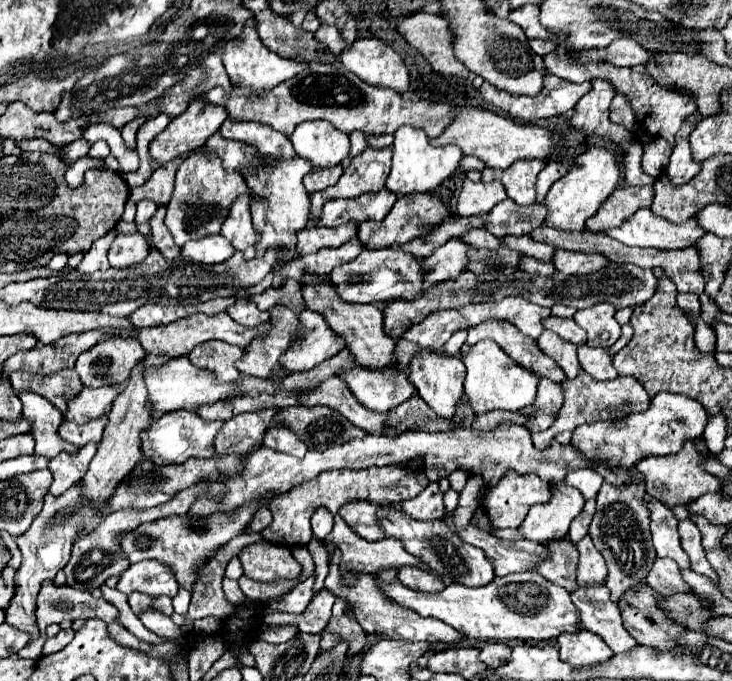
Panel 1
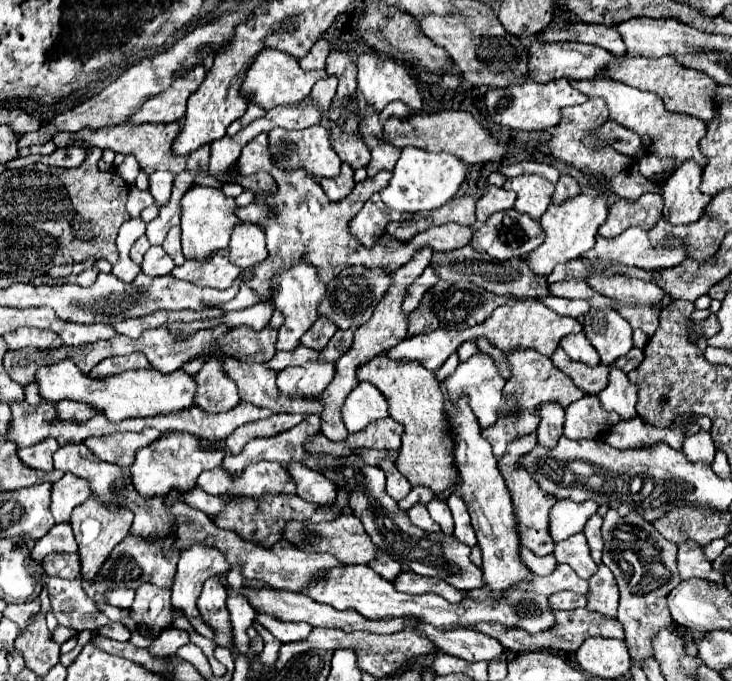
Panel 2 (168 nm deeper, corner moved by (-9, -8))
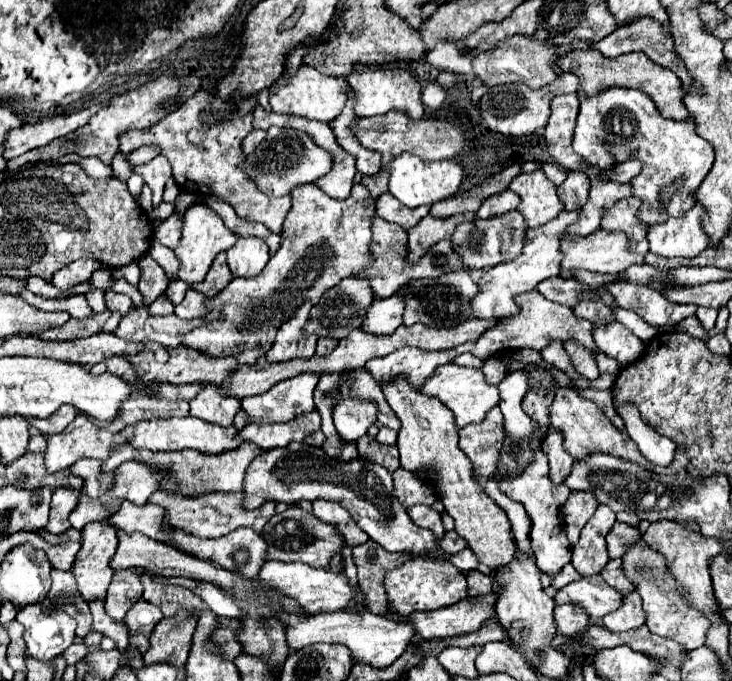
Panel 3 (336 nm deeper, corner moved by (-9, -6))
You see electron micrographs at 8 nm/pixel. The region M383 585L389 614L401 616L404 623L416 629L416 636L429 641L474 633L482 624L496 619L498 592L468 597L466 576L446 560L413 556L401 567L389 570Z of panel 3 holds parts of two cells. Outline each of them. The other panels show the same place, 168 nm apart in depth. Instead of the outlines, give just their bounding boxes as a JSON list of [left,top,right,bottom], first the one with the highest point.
[[383,556,467,619],[403,592,498,640]]

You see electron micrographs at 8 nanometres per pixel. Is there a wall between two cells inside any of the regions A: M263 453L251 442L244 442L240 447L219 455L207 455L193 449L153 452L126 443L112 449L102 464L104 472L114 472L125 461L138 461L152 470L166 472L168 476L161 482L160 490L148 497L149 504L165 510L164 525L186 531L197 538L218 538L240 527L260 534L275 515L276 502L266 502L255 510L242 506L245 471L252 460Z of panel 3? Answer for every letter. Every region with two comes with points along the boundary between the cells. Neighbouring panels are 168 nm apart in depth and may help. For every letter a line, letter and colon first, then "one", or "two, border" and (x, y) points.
A: two, border (160, 490), (186, 497), (194, 497), (216, 491), (241, 492)

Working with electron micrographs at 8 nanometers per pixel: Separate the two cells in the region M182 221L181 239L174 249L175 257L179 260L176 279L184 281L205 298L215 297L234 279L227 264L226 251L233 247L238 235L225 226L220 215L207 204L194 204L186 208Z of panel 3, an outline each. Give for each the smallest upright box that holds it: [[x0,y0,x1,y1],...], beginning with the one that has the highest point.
[[174,204,238,288],[192,252,234,298]]

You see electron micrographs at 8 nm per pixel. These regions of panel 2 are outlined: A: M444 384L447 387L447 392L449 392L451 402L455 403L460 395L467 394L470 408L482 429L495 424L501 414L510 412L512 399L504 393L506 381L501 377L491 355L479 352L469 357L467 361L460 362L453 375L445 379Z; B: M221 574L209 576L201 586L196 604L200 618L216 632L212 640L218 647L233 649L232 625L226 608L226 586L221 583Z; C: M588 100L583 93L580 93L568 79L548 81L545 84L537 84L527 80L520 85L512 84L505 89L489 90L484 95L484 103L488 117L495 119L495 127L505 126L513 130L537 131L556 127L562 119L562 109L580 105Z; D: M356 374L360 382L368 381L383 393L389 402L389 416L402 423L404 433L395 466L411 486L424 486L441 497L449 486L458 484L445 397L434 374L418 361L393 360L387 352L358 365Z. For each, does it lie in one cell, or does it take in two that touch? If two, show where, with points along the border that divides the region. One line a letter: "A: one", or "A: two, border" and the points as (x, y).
A: one
B: one
C: one
D: one

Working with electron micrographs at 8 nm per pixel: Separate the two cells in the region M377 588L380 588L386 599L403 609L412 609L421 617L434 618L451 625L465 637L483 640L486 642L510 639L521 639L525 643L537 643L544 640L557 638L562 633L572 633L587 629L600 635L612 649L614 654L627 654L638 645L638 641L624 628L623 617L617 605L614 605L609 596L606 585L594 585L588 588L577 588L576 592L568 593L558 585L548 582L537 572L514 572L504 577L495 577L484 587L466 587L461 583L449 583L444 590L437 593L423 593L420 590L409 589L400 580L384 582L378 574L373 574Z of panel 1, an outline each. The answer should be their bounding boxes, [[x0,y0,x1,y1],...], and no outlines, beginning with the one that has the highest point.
[[373,572,581,643],[571,585,638,654]]

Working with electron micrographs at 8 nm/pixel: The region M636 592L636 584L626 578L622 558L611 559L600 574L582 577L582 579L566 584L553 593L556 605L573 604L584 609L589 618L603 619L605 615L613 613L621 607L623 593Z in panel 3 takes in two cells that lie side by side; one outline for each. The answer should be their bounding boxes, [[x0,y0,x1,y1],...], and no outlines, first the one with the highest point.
[[600,558,636,593],[553,574,623,619]]

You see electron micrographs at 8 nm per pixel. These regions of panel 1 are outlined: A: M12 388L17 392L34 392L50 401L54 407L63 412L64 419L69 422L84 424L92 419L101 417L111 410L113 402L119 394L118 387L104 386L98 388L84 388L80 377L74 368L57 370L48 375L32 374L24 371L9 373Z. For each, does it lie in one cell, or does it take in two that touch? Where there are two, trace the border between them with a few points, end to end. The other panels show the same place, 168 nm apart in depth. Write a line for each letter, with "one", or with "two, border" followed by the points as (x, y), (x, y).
A: two, border (83, 388), (65, 405), (64, 412)

